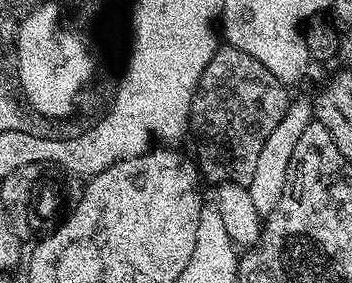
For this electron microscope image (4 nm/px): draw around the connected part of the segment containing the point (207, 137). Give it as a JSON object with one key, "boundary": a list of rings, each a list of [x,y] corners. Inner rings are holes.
{"boundary":[[[220,45],[205,68],[191,101],[190,125],[199,137],[201,174],[214,184],[236,182],[250,186],[257,159],[269,132],[281,124],[289,105],[288,87],[265,64],[235,46]]]}

